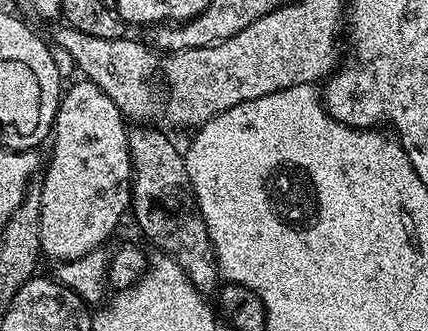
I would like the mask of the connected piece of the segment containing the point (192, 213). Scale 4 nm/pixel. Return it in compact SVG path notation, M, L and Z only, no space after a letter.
M150 126L131 127L126 137L132 173L132 216L134 212L139 230L158 247L159 253L171 256L182 267L198 292L217 293L220 288L218 260L194 199L183 149L178 149L165 136L165 131L146 127Z

